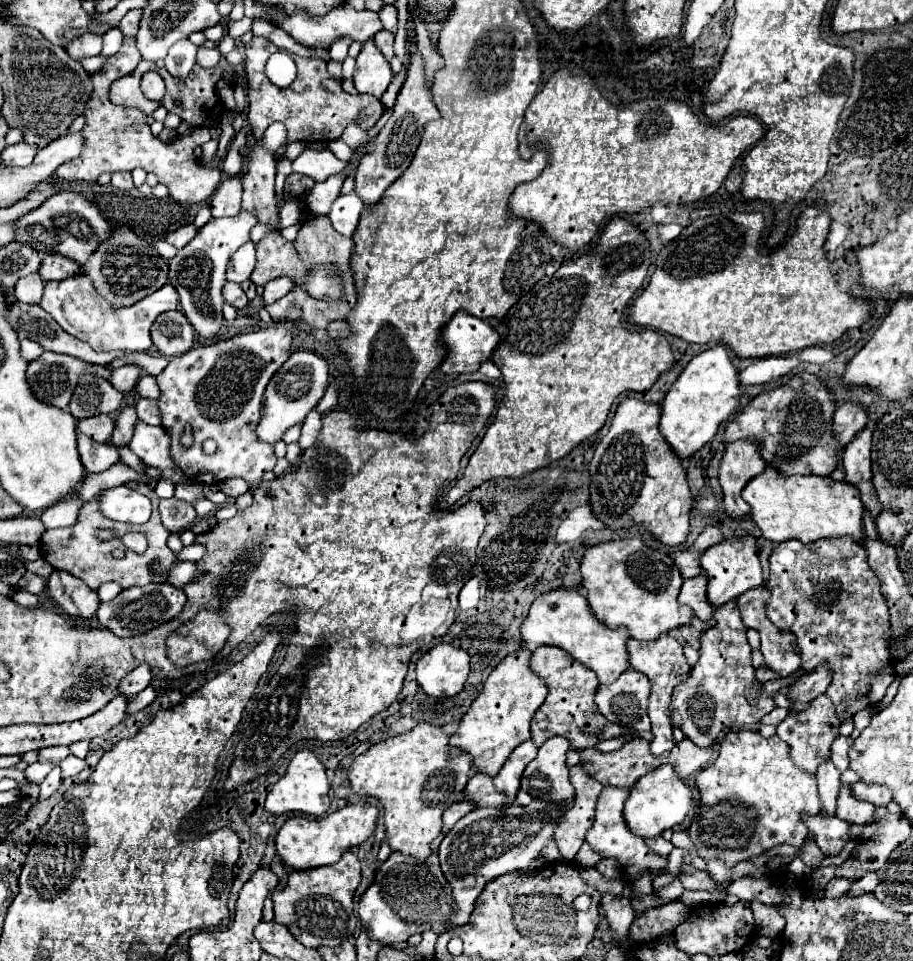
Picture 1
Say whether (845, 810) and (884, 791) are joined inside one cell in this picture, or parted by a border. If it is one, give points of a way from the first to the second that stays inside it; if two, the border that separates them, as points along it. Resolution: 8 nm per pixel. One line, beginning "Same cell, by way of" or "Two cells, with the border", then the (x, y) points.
Two cells, with the border (851, 785), (854, 796), (856, 796), (856, 798), (859, 798), (860, 800), (865, 800), (866, 802), (871, 802), (875, 807)

